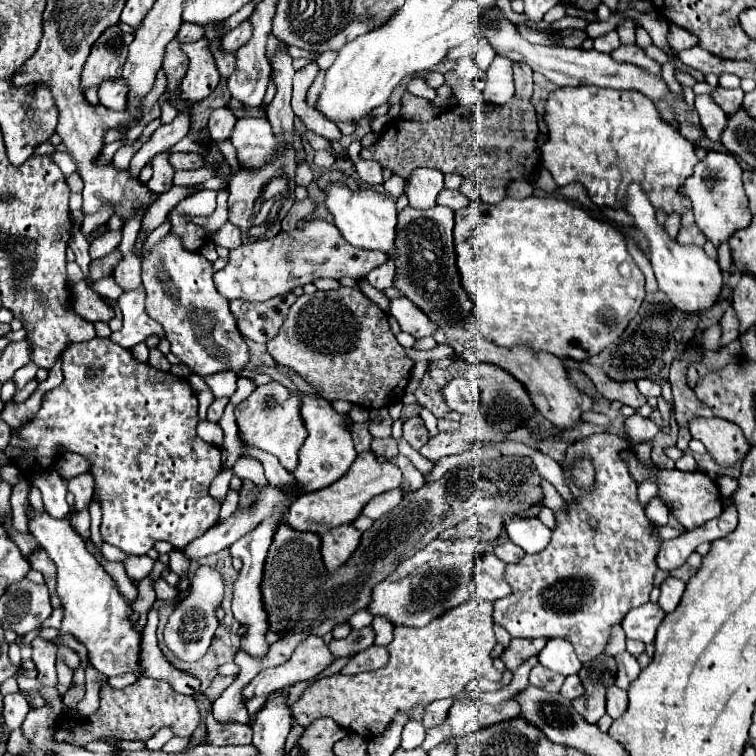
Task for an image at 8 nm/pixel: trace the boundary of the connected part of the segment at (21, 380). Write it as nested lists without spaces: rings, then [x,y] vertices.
[[[31,361],[31,363],[27,363],[27,365],[23,365],[23,369],[19,369],[17,373],[15,373],[15,383],[17,383],[17,389],[21,389],[27,381],[31,381],[33,377],[35,377],[35,373],[37,373],[37,365]]]

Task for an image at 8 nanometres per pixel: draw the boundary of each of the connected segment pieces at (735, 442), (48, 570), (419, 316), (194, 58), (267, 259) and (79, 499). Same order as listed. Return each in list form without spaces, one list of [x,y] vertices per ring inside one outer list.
[[[693,417],[693,421],[687,423],[687,429],[693,439],[699,439],[707,447],[719,465],[731,465],[737,459],[743,459],[749,451],[743,431],[721,417]]]
[[[39,549],[39,553],[31,553],[31,557],[27,557],[31,569],[37,569],[43,573],[45,583],[49,587],[49,595],[51,595],[51,605],[59,607],[59,597],[55,593],[55,563],[47,557],[45,549]]]
[[[407,297],[389,299],[389,315],[393,315],[399,321],[401,331],[411,333],[417,339],[433,335],[433,331],[435,331],[435,325]]]
[[[205,37],[193,43],[183,43],[181,49],[189,57],[187,75],[181,81],[181,97],[187,103],[197,103],[217,87],[219,73]]]
[[[307,219],[301,227],[295,227],[289,233],[281,231],[273,239],[247,243],[233,249],[227,267],[215,273],[215,287],[229,301],[243,299],[257,303],[269,301],[277,295],[287,295],[295,287],[313,283],[319,277],[329,277],[337,281],[343,277],[351,277],[355,281],[365,279],[367,273],[379,267],[385,259],[385,253],[371,249],[355,249],[353,245],[347,245],[347,241],[343,241],[343,235],[333,223],[325,219]]]
[[[83,473],[67,483],[67,489],[75,495],[75,507],[73,511],[79,513],[91,505],[93,499],[93,477],[89,473]]]

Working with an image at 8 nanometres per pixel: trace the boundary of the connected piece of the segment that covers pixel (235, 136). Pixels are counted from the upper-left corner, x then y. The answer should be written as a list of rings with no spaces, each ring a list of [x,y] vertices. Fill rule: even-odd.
[[[237,119],[231,131],[231,143],[237,149],[237,159],[245,169],[263,165],[277,149],[279,141],[273,137],[267,119]]]

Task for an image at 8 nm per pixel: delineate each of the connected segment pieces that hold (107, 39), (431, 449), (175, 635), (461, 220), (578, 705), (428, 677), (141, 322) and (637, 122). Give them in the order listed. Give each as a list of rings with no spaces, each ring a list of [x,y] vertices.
[[[111,25],[101,33],[99,41],[95,41],[95,45],[91,47],[91,53],[81,73],[83,91],[89,87],[99,87],[103,79],[115,79],[121,75],[127,57],[127,45],[131,41],[133,35],[123,33],[119,25]]]
[[[483,365],[479,369],[483,369],[483,371],[479,371],[481,373],[479,375],[481,377],[479,379],[479,383],[481,383],[481,403],[479,403],[477,421],[461,423],[461,427],[455,429],[455,431],[437,433],[435,437],[431,437],[427,441],[427,445],[423,445],[419,449],[421,455],[427,457],[429,461],[439,461],[441,457],[463,453],[463,451],[471,449],[477,441],[499,443],[499,441],[507,439],[507,435],[519,427],[519,421],[527,421],[529,417],[533,417],[537,413],[527,389],[523,389],[523,383],[519,383],[515,377],[511,377],[511,373],[507,373],[505,369],[501,369],[497,365]]]
[[[199,567],[193,575],[193,583],[191,583],[187,597],[173,611],[173,615],[169,617],[165,625],[165,643],[175,653],[177,659],[185,663],[195,663],[207,653],[211,639],[215,635],[215,629],[217,629],[217,617],[213,611],[221,605],[221,599],[223,599],[221,575],[211,567]]]
[[[531,195],[527,199],[505,197],[497,205],[487,205],[483,201],[479,201],[479,203],[471,201],[467,207],[463,207],[455,213],[455,251],[457,251],[457,269],[461,275],[461,283],[467,289],[469,299],[473,301],[473,313],[481,323],[487,325],[487,331],[481,331],[481,335],[485,339],[497,343],[499,347],[511,347],[517,343],[531,343],[535,349],[549,351],[561,359],[573,357],[577,361],[583,361],[591,355],[597,355],[607,345],[611,345],[619,337],[619,333],[623,329],[623,321],[631,319],[645,299],[645,279],[643,279],[643,273],[639,271],[639,267],[635,267],[635,263],[627,251],[627,243],[625,243],[623,233],[605,221],[593,219],[589,213],[585,213],[579,207],[573,207],[571,203],[567,203],[563,199],[533,197]]]
[[[601,653],[589,663],[583,663],[579,671],[579,679],[583,683],[583,697],[577,697],[573,701],[573,707],[589,721],[597,723],[605,715],[605,703],[607,703],[607,689],[615,685],[615,669],[617,661],[615,657]]]
[[[473,593],[463,605],[449,609],[443,617],[431,621],[431,625],[419,629],[395,625],[395,639],[387,645],[389,661],[385,667],[357,675],[317,679],[293,705],[297,721],[307,727],[315,719],[331,717],[343,729],[357,733],[363,739],[373,739],[393,723],[397,713],[407,713],[411,721],[421,721],[425,707],[431,701],[459,695],[469,681],[501,681],[503,673],[495,669],[491,659],[495,645],[491,613],[493,603],[483,601],[481,595]]]
[[[143,287],[135,289],[135,291],[125,291],[117,299],[117,305],[123,313],[123,329],[119,333],[111,333],[109,339],[113,343],[131,349],[133,345],[145,341],[149,335],[163,337],[161,325],[155,323],[145,313],[145,291],[143,291]]]
[[[591,85],[555,89],[545,101],[543,119],[549,127],[549,141],[541,149],[541,161],[559,187],[579,181],[595,205],[621,209],[627,185],[639,183],[649,193],[653,207],[665,213],[683,213],[691,207],[681,187],[699,163],[695,145],[683,139],[641,93]]]

